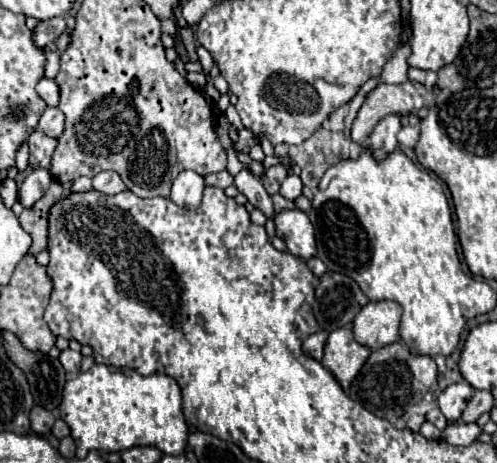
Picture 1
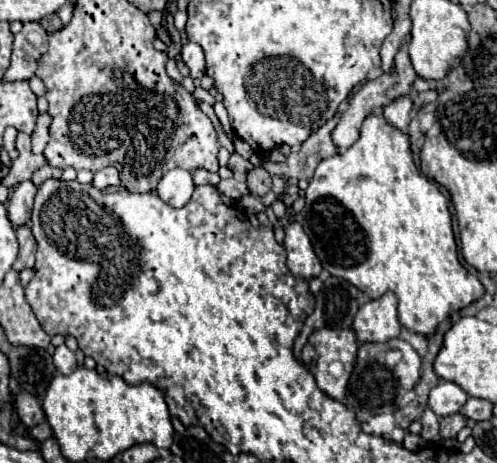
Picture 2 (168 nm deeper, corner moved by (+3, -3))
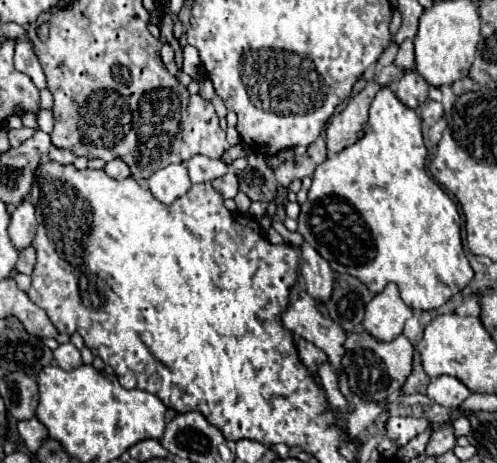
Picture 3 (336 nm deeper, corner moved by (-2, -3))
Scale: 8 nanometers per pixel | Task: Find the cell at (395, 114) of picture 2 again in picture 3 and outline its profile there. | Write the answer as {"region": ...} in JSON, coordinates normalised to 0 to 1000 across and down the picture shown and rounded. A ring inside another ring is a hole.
{"region":[[[817,153],[793,184],[797,210],[825,235],[841,235],[861,214],[861,179],[833,153]]]}

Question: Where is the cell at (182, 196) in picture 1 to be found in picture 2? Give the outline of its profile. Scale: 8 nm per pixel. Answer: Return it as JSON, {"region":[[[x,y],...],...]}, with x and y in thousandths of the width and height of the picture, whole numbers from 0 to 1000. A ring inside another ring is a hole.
{"region":[[[344,365],[336,369],[320,400],[316,400],[316,421],[344,447],[368,447],[376,443],[376,434],[384,430],[388,421],[388,387],[384,387],[384,374],[376,365]]]}

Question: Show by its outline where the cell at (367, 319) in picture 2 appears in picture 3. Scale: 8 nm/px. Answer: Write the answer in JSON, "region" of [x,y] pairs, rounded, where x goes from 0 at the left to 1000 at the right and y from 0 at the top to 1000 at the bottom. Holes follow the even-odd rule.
{"region":[[[781,611],[777,624],[740,654],[728,702],[753,732],[789,737],[809,719],[809,706],[825,685],[829,667],[817,663],[805,646],[801,620],[793,611]]]}

